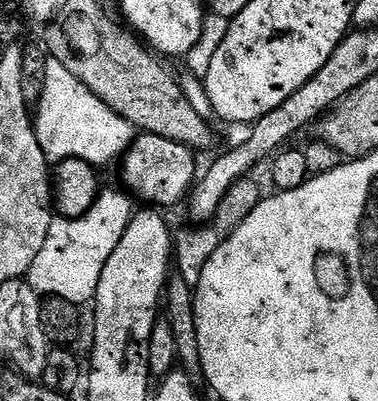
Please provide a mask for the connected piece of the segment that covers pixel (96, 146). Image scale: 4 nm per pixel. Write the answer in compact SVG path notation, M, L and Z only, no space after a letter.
M54 59L47 62L47 78L43 98L33 113L35 134L45 151L48 162L58 163L65 160L83 160L85 163L101 167L110 161L118 162L130 148L137 136L134 125L128 123L117 111L113 111L101 99L89 91L61 63Z

